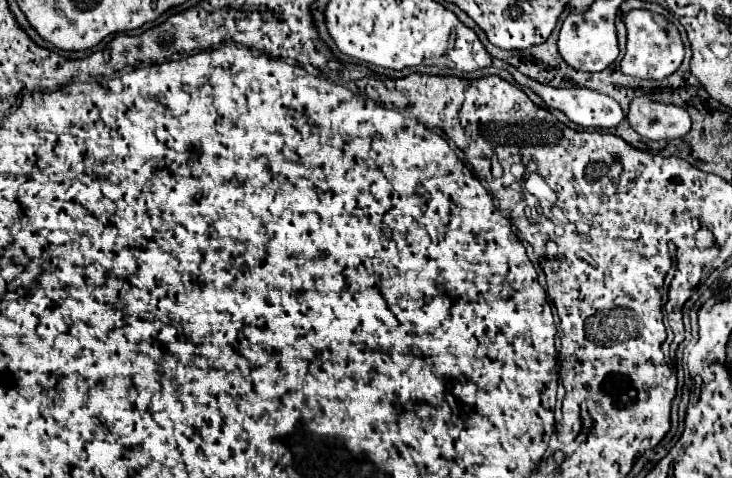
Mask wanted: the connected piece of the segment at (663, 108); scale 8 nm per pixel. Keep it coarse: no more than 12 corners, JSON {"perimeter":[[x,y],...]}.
{"perimeter":[[639,96],[628,124],[648,140],[690,132],[684,108]]}

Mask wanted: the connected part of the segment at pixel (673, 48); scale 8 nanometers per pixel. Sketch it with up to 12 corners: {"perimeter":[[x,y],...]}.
{"perimeter":[[648,10],[626,16],[622,74],[664,80],[682,64],[680,32]]}

